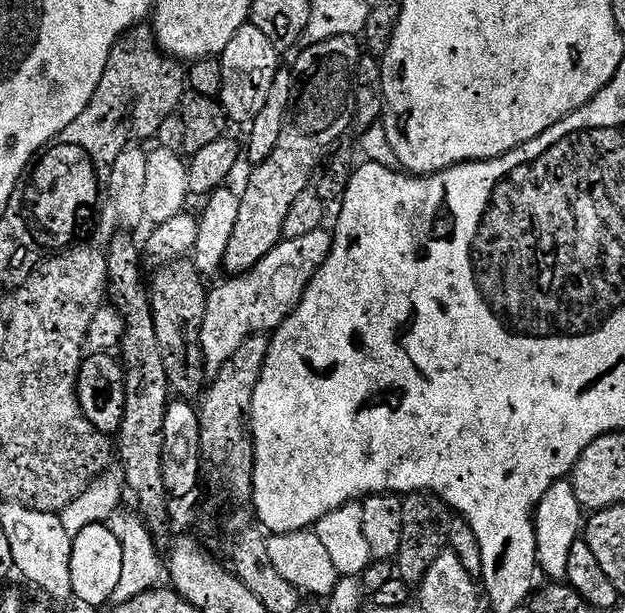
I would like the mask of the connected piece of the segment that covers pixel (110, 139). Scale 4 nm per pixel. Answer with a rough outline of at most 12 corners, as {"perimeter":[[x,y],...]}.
{"perimeter":[[150,25],[112,47],[83,113],[57,138],[110,172],[156,137],[186,91]]}

